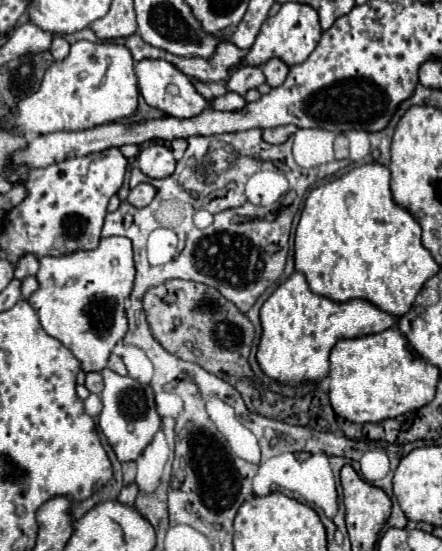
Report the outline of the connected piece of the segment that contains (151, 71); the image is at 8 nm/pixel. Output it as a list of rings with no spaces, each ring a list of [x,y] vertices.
[[[142,60],[142,62],[136,62],[136,76],[138,76],[138,86],[140,86],[140,92],[142,92],[144,100],[150,106],[160,108],[168,116],[188,120],[188,118],[198,116],[204,108],[208,108],[208,102],[196,92],[190,78],[186,74],[182,74],[176,66],[172,66],[166,60]]]

